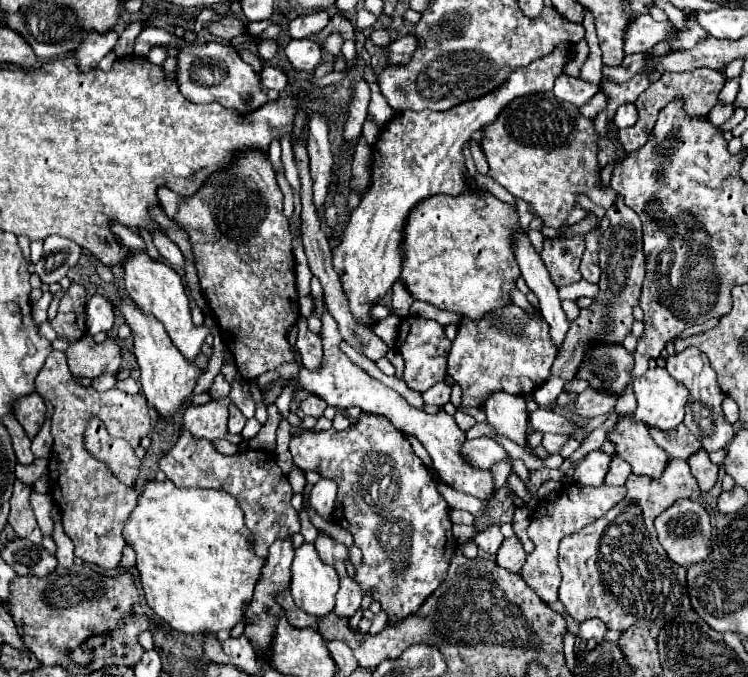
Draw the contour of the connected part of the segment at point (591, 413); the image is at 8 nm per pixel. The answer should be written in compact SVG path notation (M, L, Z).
M585 389L583 393L577 395L573 411L583 417L583 419L593 419L605 413L613 413L613 407L617 403L615 395L603 395L593 389Z

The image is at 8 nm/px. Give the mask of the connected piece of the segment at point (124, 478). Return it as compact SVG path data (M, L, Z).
M91 419L83 431L85 449L101 459L109 471L125 485L133 485L141 467L139 457L133 453L133 447L123 439L111 437L99 419Z

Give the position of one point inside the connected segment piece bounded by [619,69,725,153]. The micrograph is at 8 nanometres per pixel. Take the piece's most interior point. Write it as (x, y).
(699, 89)

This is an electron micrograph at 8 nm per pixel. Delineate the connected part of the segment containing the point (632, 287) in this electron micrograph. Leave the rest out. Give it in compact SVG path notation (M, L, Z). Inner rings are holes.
M617 197L615 203L607 209L607 217L611 219L609 229L601 237L601 281L599 281L599 295L595 297L595 303L591 309L581 309L579 317L571 321L571 327L565 335L565 341L561 349L557 351L557 357L553 361L551 373L561 379L573 379L577 373L577 367L581 365L581 359L585 357L585 351L589 345L597 341L607 343L621 343L625 335L631 331L633 323L633 307L639 305L639 293L641 283L645 277L645 255L641 247L641 219L637 213L629 207L625 207L623 199Z

